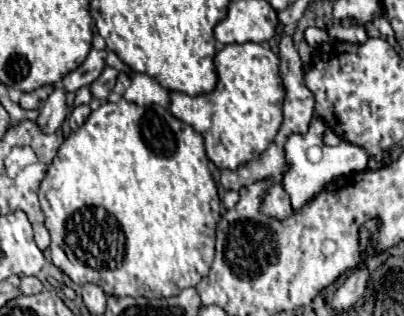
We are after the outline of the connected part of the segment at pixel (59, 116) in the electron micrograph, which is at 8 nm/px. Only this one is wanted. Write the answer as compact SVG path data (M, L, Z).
M58 85L42 105L36 123L42 133L54 133L56 129L60 129L64 117L66 117L66 95L64 89Z

